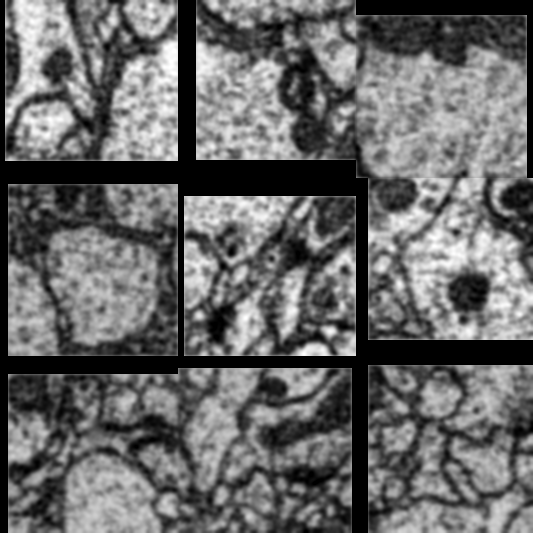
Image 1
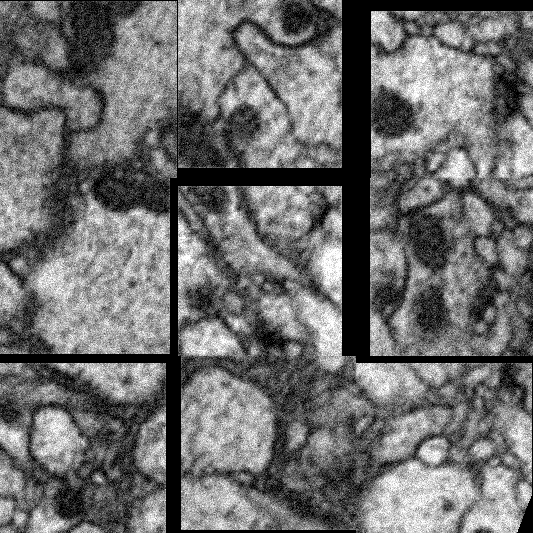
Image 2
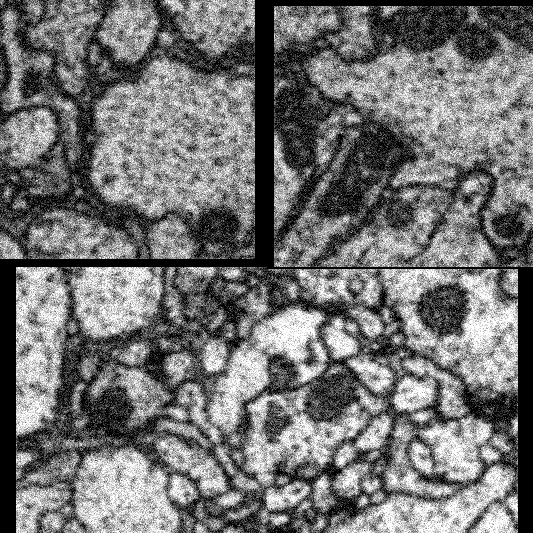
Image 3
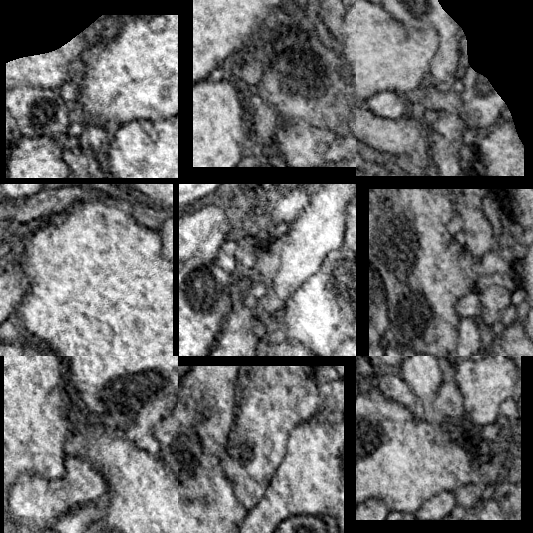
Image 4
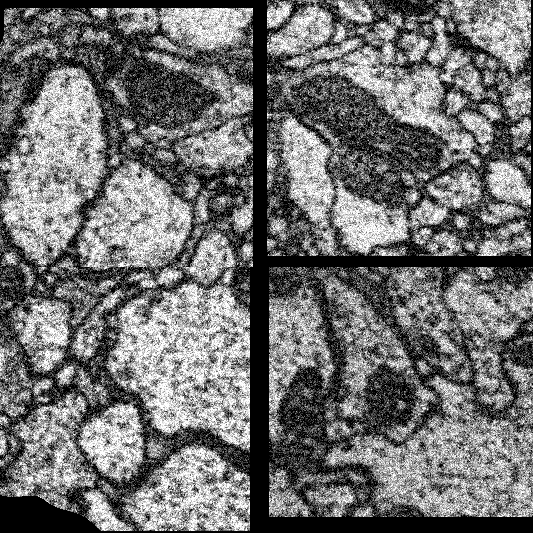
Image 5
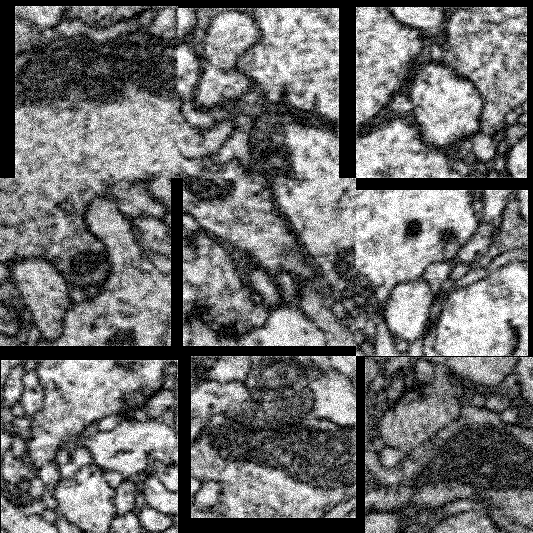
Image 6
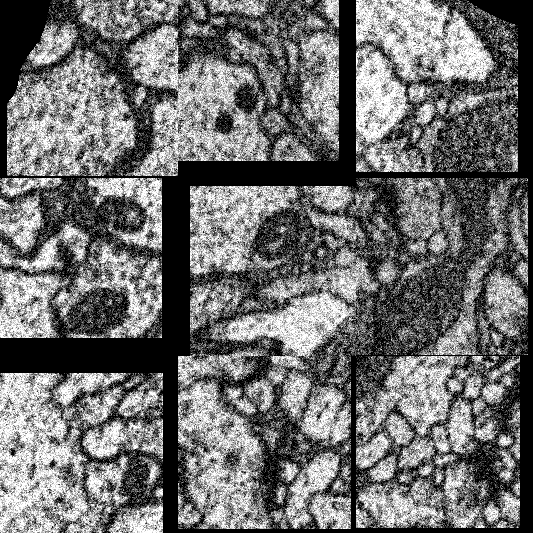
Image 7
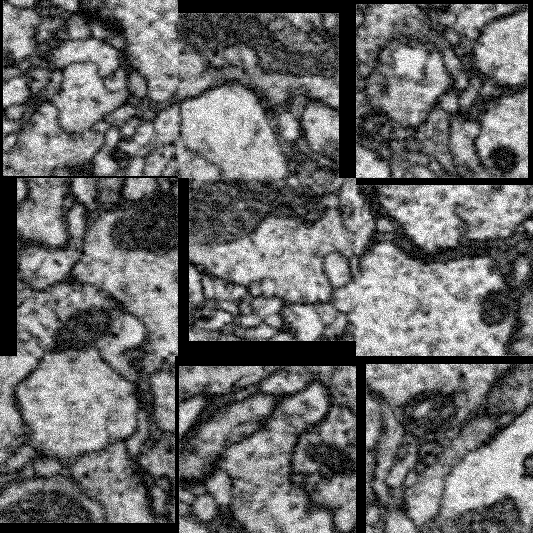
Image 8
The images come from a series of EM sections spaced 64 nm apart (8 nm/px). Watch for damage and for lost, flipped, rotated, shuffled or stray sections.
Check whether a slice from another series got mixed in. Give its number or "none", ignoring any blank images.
none

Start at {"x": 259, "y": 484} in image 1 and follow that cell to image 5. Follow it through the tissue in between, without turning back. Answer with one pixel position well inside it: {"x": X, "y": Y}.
{"x": 416, "y": 44}

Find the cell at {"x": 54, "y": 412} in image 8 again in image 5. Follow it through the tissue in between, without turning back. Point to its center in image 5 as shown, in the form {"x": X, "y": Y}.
{"x": 138, "y": 222}

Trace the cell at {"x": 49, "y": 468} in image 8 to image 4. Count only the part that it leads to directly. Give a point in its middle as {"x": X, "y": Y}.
{"x": 252, "y": 73}

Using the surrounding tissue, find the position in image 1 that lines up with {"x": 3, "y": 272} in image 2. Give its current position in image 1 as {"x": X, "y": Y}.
{"x": 170, "y": 15}

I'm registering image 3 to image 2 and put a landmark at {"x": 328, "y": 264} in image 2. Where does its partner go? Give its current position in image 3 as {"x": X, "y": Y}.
{"x": 288, "y": 335}

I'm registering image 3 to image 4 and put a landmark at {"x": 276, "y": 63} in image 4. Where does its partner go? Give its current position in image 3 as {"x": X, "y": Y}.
{"x": 91, "y": 387}

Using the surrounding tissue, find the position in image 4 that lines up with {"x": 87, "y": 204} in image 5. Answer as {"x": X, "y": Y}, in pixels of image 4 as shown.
{"x": 158, "y": 109}

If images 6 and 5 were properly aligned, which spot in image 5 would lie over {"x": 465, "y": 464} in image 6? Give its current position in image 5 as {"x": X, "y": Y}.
{"x": 180, "y": 92}

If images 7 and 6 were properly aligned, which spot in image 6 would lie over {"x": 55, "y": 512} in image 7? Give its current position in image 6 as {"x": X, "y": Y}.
{"x": 19, "y": 209}

